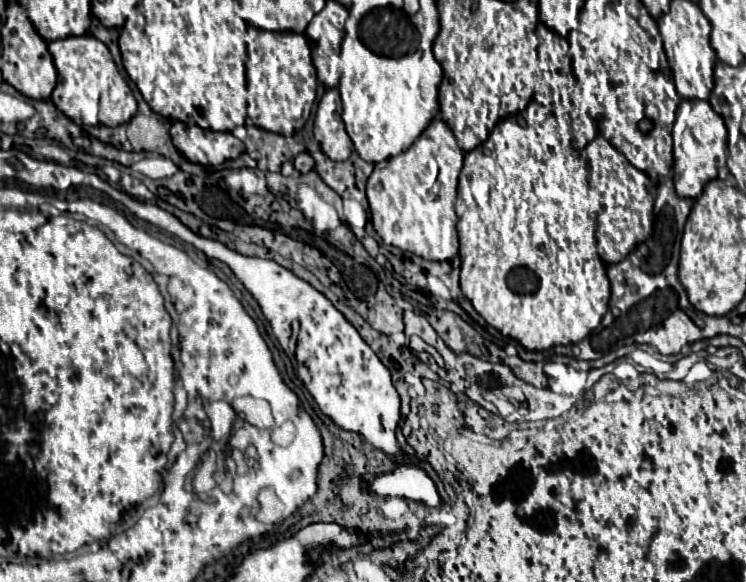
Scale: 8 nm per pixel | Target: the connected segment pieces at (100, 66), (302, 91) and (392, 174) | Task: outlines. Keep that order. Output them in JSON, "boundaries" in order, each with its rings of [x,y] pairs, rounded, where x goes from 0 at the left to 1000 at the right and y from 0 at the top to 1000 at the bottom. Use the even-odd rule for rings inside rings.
{"boundaries":[[[[123,60],[88,64],[67,70],[64,84],[78,119],[78,146],[70,160],[70,177],[105,215],[142,215],[158,218],[172,211],[182,194],[182,170],[155,119],[145,81]]],[[[330,50],[330,143],[340,160],[343,204],[340,211],[357,225],[394,232],[413,206],[424,170],[426,136],[413,67],[402,57],[365,57],[354,50]]],[[[582,204],[542,263],[501,284],[491,318],[501,397],[517,421],[550,431],[574,448],[603,448],[615,433],[611,400],[611,318],[619,290],[619,256],[592,204]]]]}

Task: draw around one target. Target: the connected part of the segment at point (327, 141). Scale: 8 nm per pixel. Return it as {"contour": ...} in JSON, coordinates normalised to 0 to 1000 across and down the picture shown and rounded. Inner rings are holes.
{"contour":[[[453,153],[437,155],[421,204],[421,239],[429,246],[432,259],[445,270],[445,277],[464,277],[476,259],[457,196],[458,174]]]}

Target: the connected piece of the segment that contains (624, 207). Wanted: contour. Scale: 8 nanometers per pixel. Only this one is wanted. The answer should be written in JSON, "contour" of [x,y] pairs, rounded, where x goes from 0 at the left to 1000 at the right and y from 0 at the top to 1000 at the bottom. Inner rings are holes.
{"contour":[[[800,232],[794,246],[779,259],[777,266],[788,280],[791,304],[791,345],[799,373],[799,399],[796,407],[802,411],[804,443],[812,455],[834,448],[845,428],[853,418],[861,418],[869,407],[869,380],[877,352],[877,335],[871,328],[871,308],[866,297],[855,294],[845,277],[826,259],[807,232]],[[869,332],[871,332],[871,352],[869,352]],[[869,363],[869,369],[863,369]]]}

